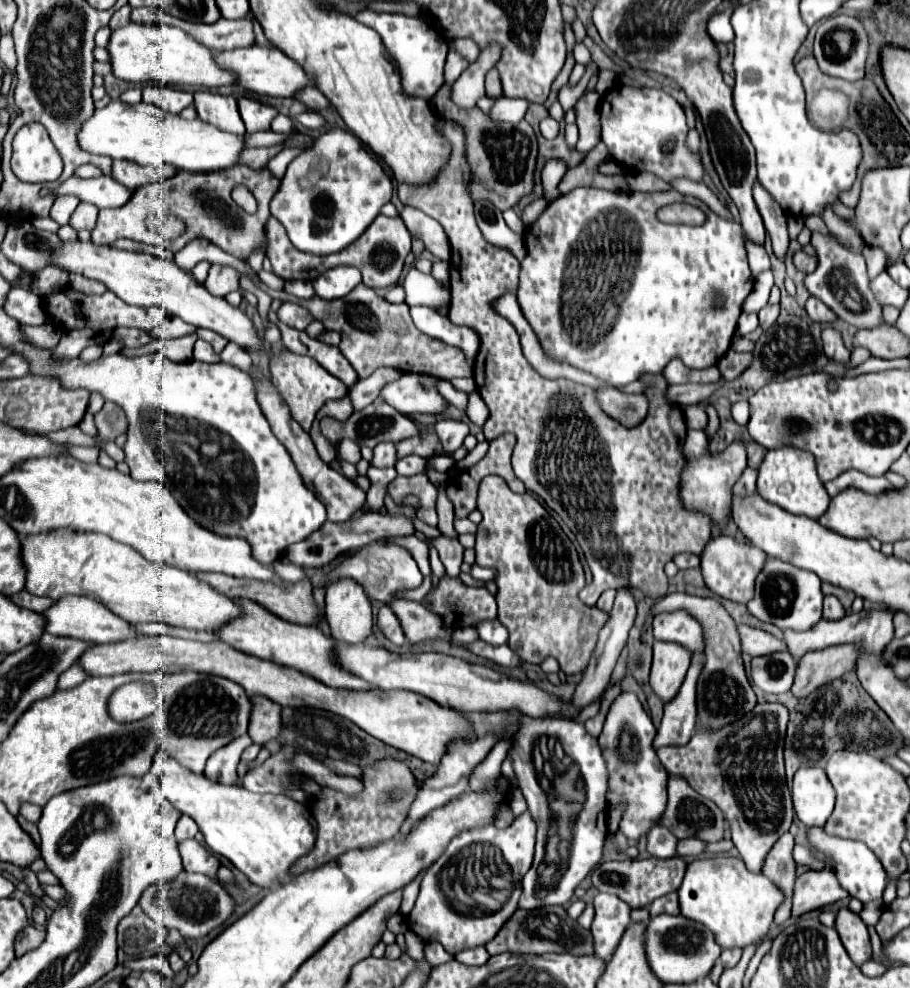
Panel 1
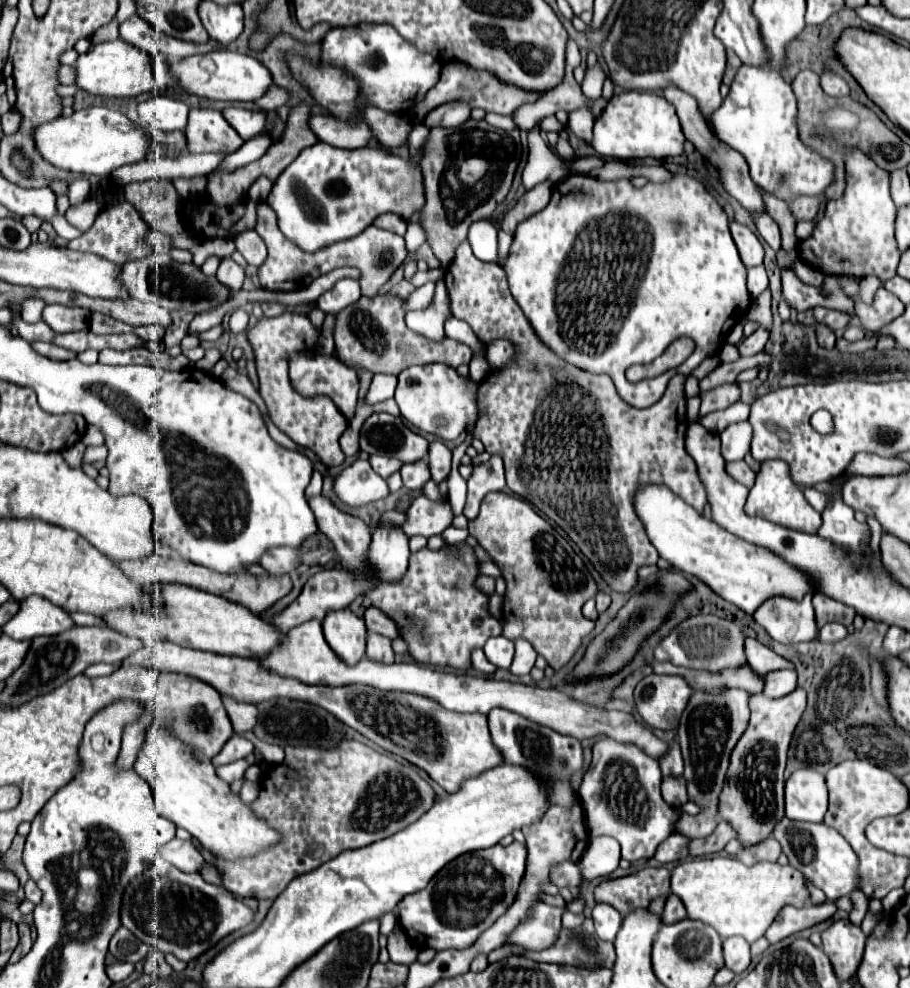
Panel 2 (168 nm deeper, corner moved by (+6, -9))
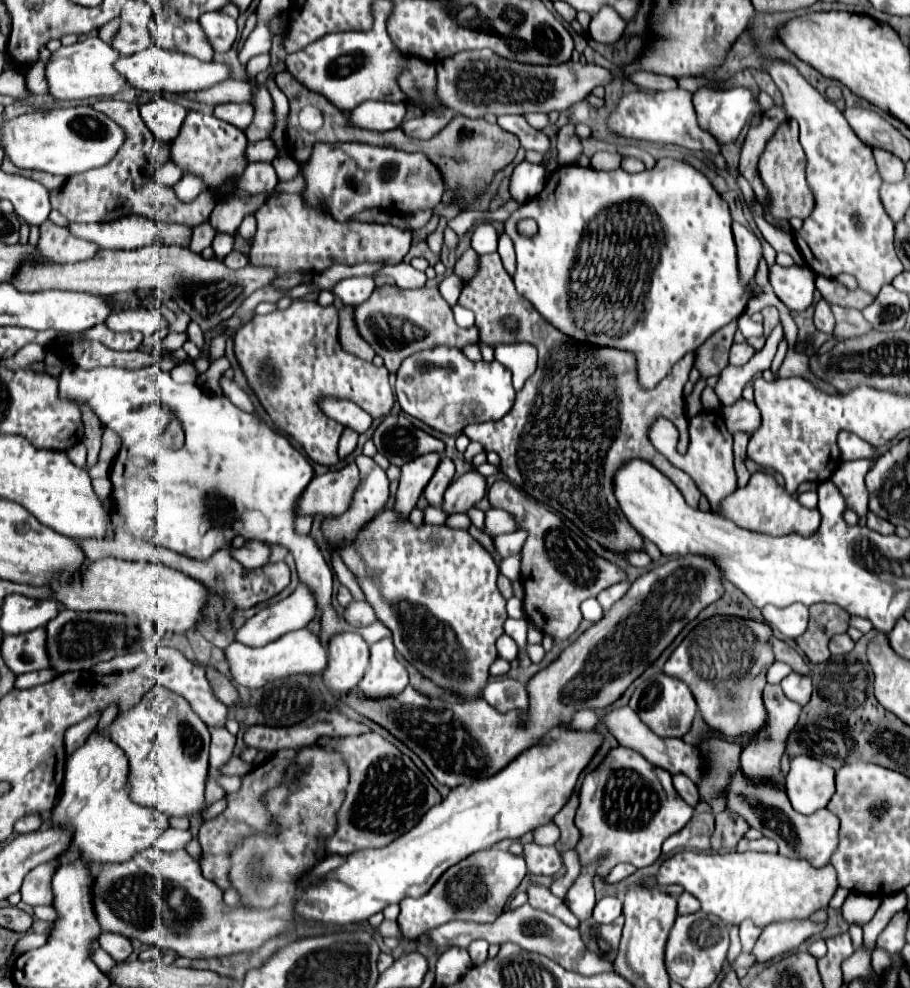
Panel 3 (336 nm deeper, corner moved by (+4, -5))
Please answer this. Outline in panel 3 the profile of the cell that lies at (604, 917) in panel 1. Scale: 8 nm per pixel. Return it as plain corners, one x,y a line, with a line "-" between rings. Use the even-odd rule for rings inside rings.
603,897
601,901
597,901
593,909
593,919
601,925
613,923
619,915
621,915
621,901
617,897

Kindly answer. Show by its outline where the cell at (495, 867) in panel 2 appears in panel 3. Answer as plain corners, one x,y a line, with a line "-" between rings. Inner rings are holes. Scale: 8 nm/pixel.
485,849
469,855
459,865
447,869
439,881
431,887
423,897
407,897
401,901
399,927
407,939
417,939
419,935
447,923
447,921
475,921
475,923
491,923
495,921
503,909
507,899
519,887
527,873
527,865
523,855
513,855
501,849

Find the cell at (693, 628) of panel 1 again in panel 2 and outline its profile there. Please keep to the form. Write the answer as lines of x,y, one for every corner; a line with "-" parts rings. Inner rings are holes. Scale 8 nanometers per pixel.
693,615
679,627
675,627
675,631
659,643
659,647
655,649
655,659
707,673
721,673
729,667
743,667
747,665
745,633
737,623
729,619
721,619
715,615

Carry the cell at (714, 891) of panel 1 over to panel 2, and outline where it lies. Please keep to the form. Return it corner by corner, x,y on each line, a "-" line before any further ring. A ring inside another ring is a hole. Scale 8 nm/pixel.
711,857
711,859
693,859
693,861
683,861
671,871
671,893
681,897
681,901
687,907
687,917
703,921
711,925
723,939
741,935
749,943
757,941
759,937
765,935
777,913
785,905
795,905
795,907
805,907
805,903
811,901
807,881
801,875
801,871
789,867
789,865
779,865
779,863
755,863
751,867
743,865
739,859
731,857

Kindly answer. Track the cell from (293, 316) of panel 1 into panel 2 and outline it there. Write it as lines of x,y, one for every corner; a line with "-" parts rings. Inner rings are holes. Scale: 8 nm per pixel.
283,313
279,317
263,317
255,327
247,329
247,341
255,353
255,367
259,375
259,393
269,409
271,421
287,433
297,445
317,453
325,467
337,467
345,461
339,447
339,437
347,429
347,419
337,411
335,403
327,397
305,399
289,383
289,355
291,353
315,353
319,349
321,329
313,327
307,315

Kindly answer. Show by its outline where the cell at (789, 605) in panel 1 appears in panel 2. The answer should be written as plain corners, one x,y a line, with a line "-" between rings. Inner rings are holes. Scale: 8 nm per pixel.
805,595
803,601
771,597
755,611
753,617
779,643
813,641
817,633
811,595

